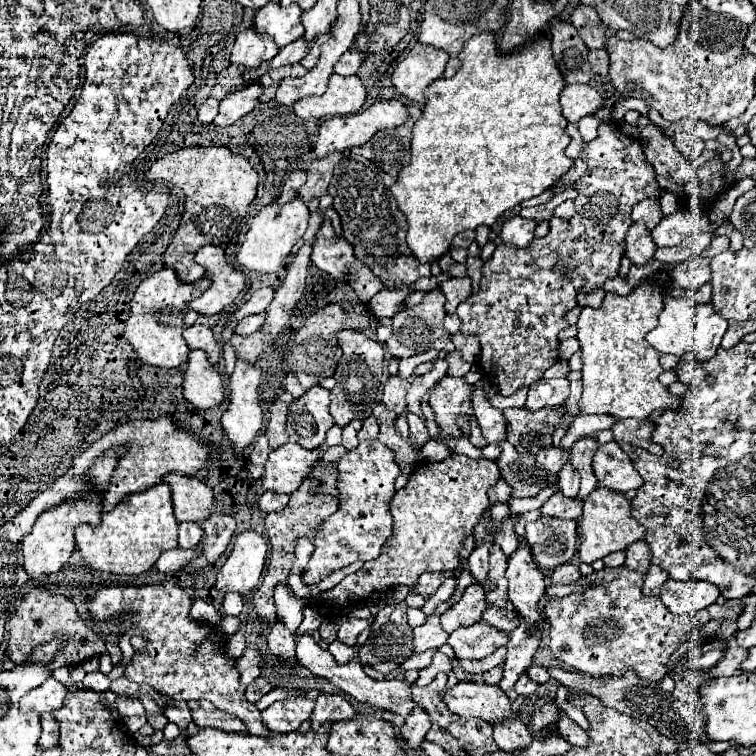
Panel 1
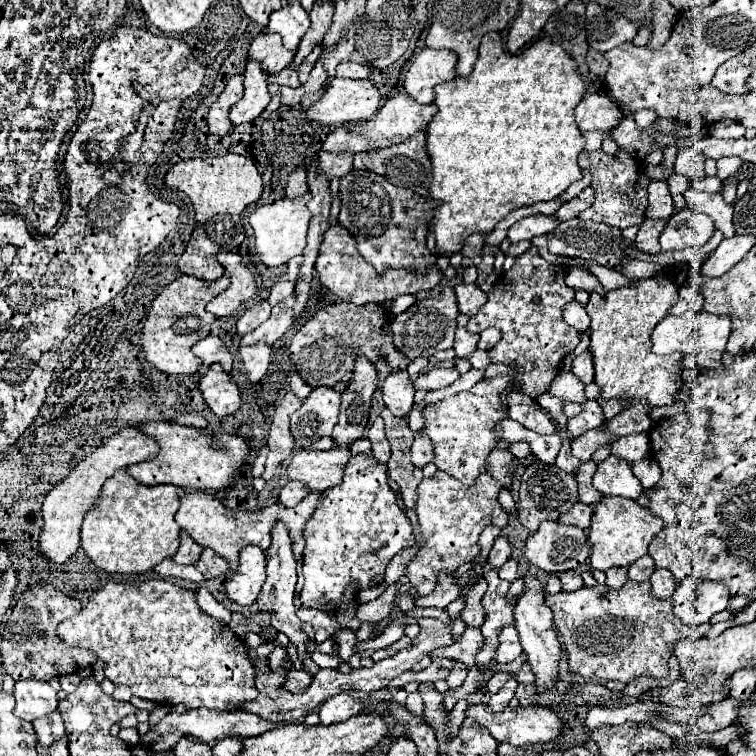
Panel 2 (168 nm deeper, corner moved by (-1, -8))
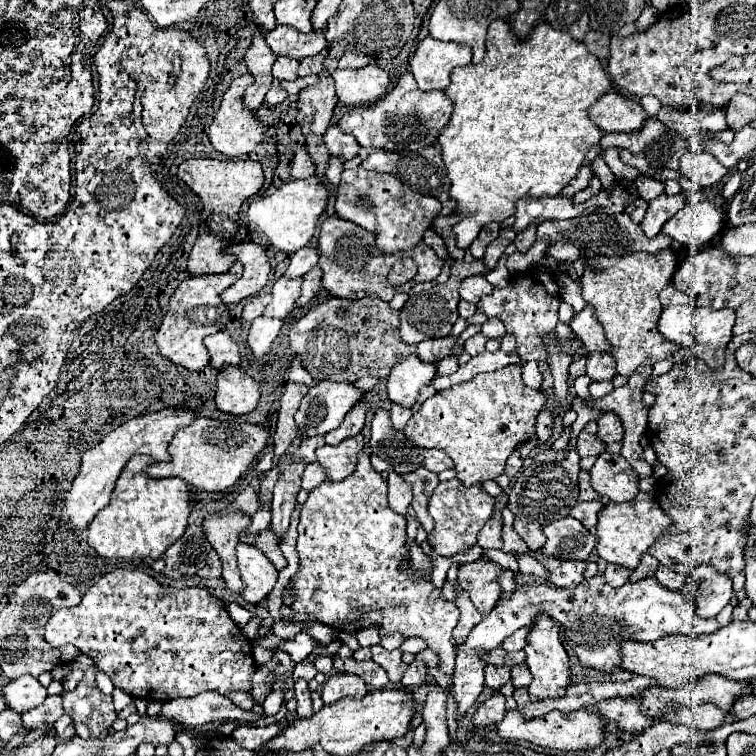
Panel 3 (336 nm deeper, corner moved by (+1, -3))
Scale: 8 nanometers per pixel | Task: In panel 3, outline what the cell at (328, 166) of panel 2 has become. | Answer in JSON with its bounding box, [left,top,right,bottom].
[325,125,361,159]

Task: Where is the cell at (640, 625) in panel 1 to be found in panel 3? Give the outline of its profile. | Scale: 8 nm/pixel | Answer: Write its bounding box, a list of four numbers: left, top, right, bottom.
[453,575,719,721]

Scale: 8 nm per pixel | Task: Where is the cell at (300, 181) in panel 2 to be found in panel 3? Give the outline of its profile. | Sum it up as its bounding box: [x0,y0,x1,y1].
[291,147,315,179]

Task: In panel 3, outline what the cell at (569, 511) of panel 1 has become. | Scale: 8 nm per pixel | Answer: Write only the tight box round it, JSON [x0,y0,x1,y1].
[571,499,605,531]

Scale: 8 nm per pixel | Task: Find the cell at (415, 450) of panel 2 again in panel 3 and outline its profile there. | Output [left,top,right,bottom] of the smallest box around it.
[423,449,453,473]

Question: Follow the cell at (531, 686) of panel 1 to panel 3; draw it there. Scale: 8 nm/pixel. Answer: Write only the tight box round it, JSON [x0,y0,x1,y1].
[511,663,533,687]

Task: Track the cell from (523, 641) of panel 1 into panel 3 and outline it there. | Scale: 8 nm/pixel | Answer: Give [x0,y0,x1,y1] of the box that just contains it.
[473,693,505,731]

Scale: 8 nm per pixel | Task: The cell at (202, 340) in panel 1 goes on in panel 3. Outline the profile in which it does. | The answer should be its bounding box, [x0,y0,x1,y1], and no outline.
[205,331,239,369]

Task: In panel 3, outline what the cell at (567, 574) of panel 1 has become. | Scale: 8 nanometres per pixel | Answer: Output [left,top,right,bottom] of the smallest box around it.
[541,557,587,589]

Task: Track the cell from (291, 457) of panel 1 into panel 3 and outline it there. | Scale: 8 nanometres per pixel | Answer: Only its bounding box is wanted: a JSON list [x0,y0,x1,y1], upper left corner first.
[317,435,365,481]

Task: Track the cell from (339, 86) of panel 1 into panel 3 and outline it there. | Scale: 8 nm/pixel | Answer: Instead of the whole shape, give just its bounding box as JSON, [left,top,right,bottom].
[333,65,389,105]

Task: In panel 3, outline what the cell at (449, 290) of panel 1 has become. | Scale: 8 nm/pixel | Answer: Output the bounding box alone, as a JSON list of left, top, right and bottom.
[459,275,493,303]

